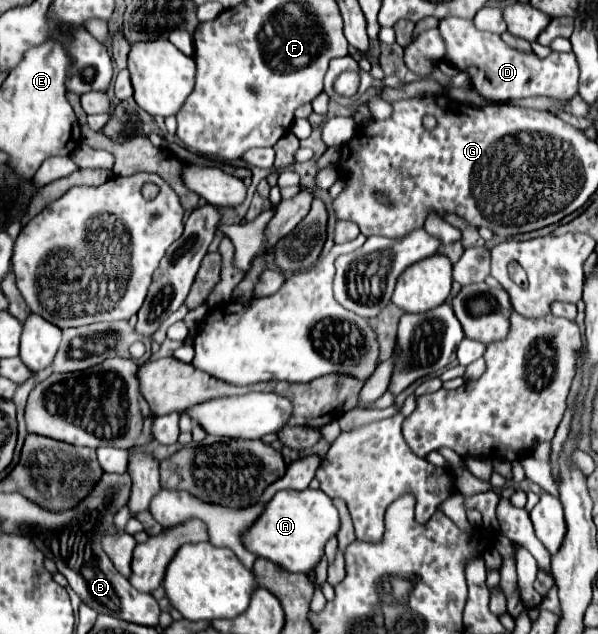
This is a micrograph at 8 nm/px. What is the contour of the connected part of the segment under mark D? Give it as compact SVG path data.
M445 18L439 22L439 30L447 44L447 60L467 72L473 88L489 102L509 102L527 96L551 96L557 100L569 100L577 94L577 60L575 54L551 52L539 60L535 54L523 54L509 48L497 34L479 32L471 20Z

